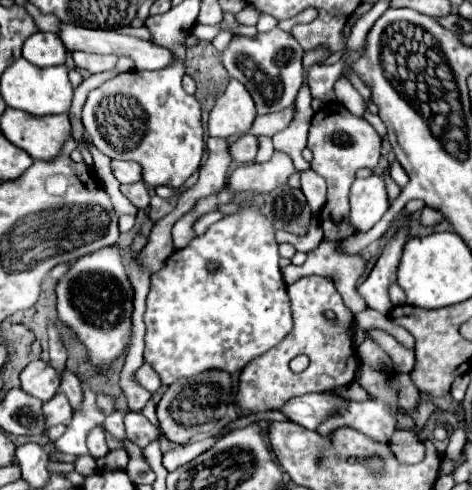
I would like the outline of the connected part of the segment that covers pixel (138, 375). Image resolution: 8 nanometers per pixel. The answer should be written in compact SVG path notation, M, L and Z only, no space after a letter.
M147 362L135 372L135 382L141 384L141 386L143 386L145 390L149 390L151 394L161 388L161 378L159 378L159 374L157 374Z

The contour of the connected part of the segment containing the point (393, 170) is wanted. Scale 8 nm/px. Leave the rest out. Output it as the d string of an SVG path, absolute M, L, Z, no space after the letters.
M394 161L394 163L390 165L390 174L393 180L399 186L403 187L409 182L407 173L405 172L405 170L403 170L402 166L397 161Z

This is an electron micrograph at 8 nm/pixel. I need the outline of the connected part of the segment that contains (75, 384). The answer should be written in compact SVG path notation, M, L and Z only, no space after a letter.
M69 370L63 372L63 378L61 378L61 392L69 398L69 404L71 404L73 410L79 410L79 408L81 408L81 402L83 402L81 382L79 382L77 376L73 376Z

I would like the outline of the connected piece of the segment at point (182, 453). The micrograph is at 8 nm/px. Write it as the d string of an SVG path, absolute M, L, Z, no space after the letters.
M221 434L219 436L209 436L201 442L189 442L189 444L183 444L183 446L175 446L173 450L163 454L162 464L169 472L173 472L177 466L181 466L185 462L191 462L193 458L197 458L199 454L209 450L219 438L221 438Z

